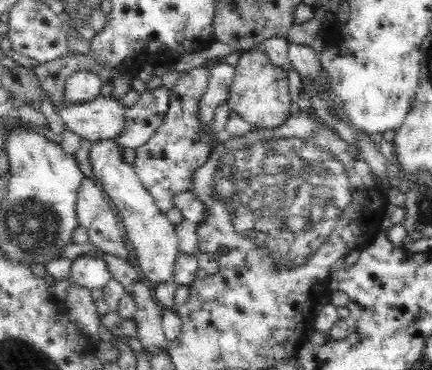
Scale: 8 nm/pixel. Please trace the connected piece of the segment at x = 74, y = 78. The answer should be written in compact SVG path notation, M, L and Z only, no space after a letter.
M81 68L80 71L74 71L65 83L65 100L70 103L92 101L101 95L102 82L99 70Z

